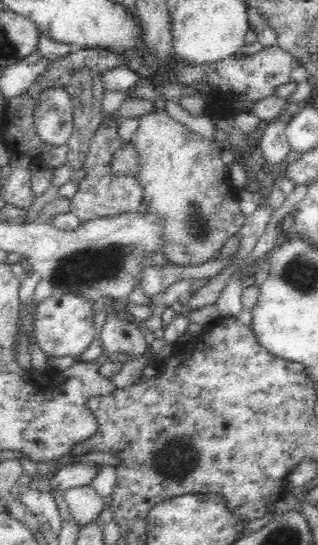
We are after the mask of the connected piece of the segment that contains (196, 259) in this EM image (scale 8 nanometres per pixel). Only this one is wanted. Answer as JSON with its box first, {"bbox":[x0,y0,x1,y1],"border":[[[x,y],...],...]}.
{"bbox":[130,107,245,265],"border":[[[155,107],[147,114],[137,118],[138,127],[130,142],[139,152],[140,168],[136,179],[144,188],[144,202],[147,211],[156,214],[164,224],[165,257],[172,265],[201,265],[211,261],[227,238],[236,235],[245,222],[245,215],[241,213],[235,199],[236,188],[225,174],[226,164],[221,159],[222,145],[213,144],[201,137],[199,133],[187,129],[166,113]]]}

